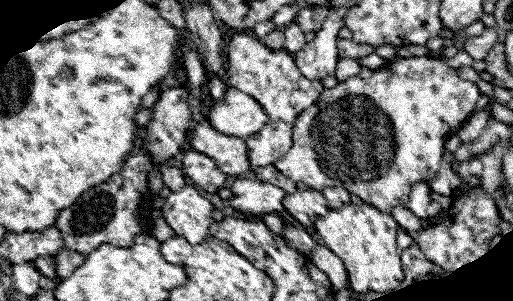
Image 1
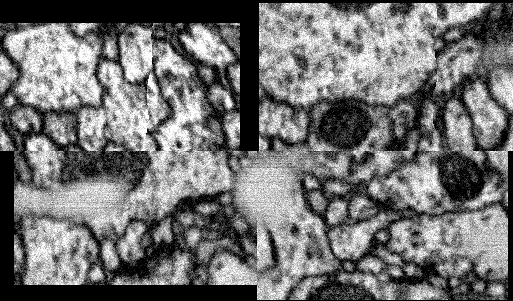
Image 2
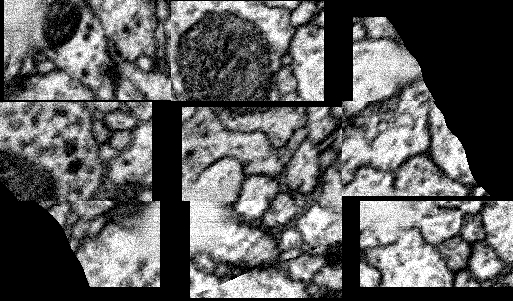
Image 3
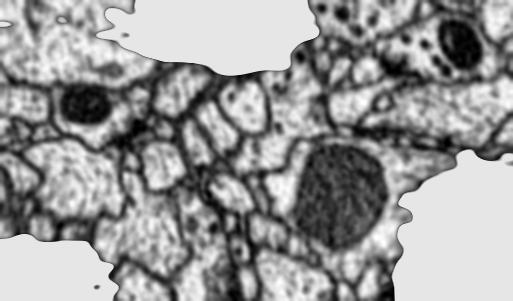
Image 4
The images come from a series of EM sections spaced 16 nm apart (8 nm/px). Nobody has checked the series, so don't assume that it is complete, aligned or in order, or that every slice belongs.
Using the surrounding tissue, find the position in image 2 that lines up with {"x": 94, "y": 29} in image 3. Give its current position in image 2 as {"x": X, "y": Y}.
{"x": 435, "y": 206}

